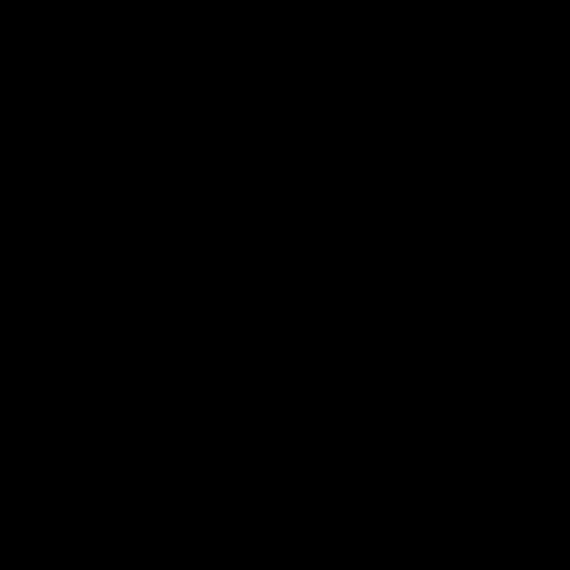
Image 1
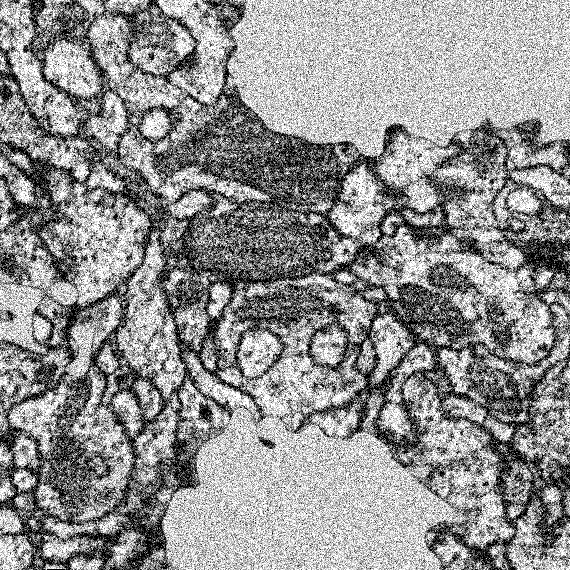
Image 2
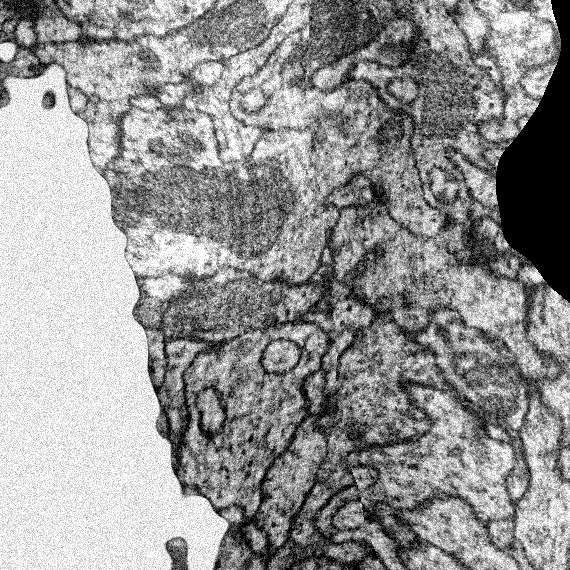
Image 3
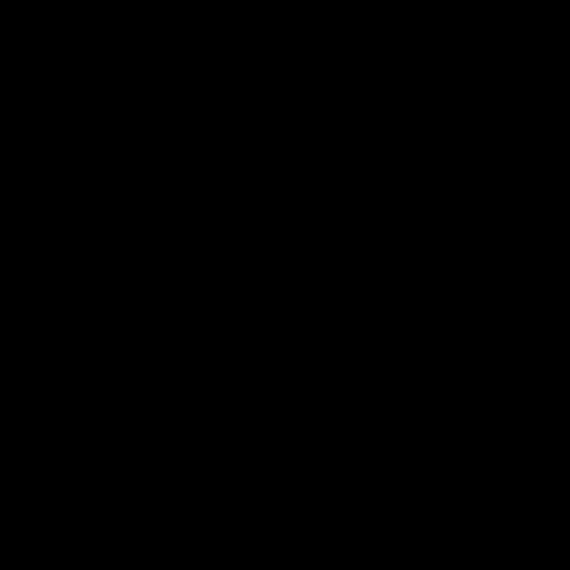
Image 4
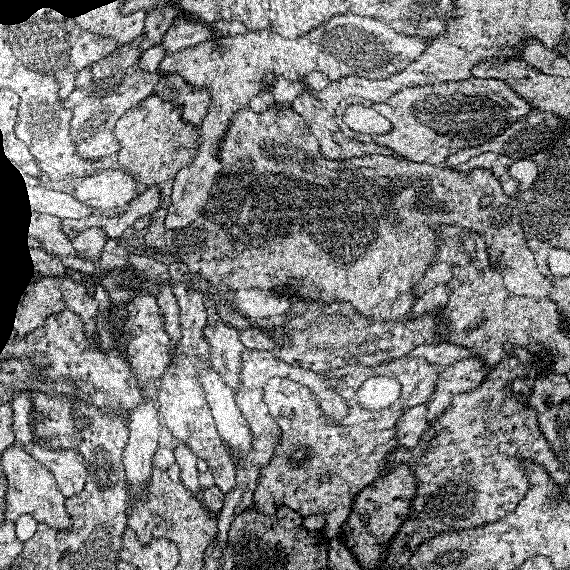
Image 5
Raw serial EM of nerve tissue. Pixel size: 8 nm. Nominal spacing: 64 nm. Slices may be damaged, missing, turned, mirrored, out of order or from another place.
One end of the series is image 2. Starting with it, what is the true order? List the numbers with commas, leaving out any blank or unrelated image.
2, 3, 5

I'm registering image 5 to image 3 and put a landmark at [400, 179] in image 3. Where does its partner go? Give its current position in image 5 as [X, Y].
[512, 246]

